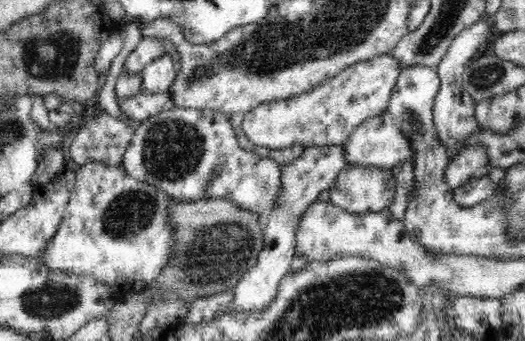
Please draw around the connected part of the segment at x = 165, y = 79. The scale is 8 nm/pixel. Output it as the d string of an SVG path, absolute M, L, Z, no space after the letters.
M163 54L142 69L141 91L149 94L169 93L175 76L171 55Z

